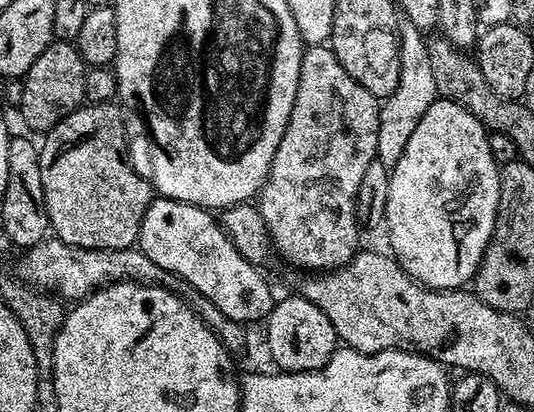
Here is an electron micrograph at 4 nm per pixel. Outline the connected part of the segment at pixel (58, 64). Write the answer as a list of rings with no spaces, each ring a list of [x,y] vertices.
[[[53,41],[52,45],[30,64],[27,74],[22,81],[22,100],[18,104],[18,110],[24,117],[24,122],[32,130],[47,132],[53,130],[66,116],[70,116],[75,110],[79,110],[84,97],[84,71],[86,67],[82,56],[76,51],[71,42]]]

